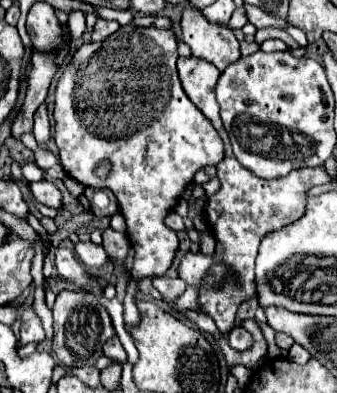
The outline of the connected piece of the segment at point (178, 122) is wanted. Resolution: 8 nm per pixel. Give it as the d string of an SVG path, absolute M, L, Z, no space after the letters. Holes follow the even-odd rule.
M125 24L103 42L89 42L79 46L67 60L55 88L53 138L59 148L59 160L67 176L75 178L83 186L109 188L115 194L119 212L127 224L127 238L135 250L135 264L131 270L133 280L167 274L177 254L179 238L171 228L165 226L165 218L179 204L181 192L193 182L197 170L205 166L217 166L225 158L223 140L215 132L213 124L199 112L199 108L193 106L193 102L183 92L175 68L177 56L177 40L171 30ZM103 160L111 164L107 178L101 178L95 172L97 164Z

